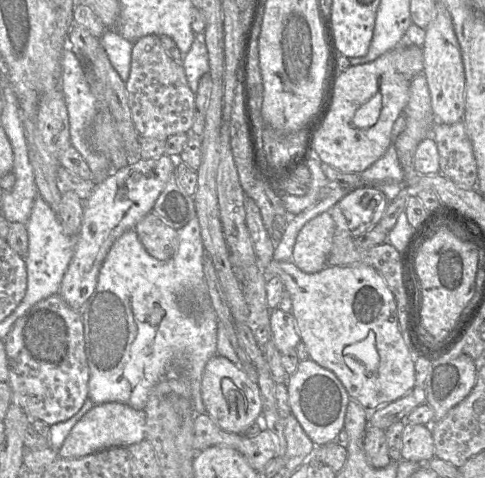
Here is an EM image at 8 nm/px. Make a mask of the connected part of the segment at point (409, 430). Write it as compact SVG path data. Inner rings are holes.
M406 422L402 434L401 457L412 462L428 462L435 457L435 447L430 425Z

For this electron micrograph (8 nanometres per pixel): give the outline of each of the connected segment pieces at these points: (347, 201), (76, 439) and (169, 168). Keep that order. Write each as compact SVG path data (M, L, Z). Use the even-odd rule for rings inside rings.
M360 186L349 191L328 212L338 233L358 237L380 221L389 203L379 189Z
M107 402L93 406L71 429L58 450L62 458L81 458L116 446L129 446L146 437L144 410L136 410L121 402Z
M166 154L148 160L132 159L127 166L113 170L107 178L96 182L90 197L83 200L83 217L79 233L76 236L74 255L63 276L59 290L61 297L72 309L78 311L94 292L101 264L115 240L125 231L134 229L135 225L146 214L152 212L153 205L164 189L166 182L171 175L174 175L176 161L176 158Z

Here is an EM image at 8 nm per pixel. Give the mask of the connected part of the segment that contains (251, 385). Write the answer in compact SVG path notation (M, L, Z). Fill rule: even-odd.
M215 355L206 364L201 396L206 413L223 430L241 434L262 413L262 401L258 383L226 357Z

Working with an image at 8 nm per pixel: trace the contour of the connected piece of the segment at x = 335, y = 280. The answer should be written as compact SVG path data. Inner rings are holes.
M271 260L266 269L265 275L278 276L282 280L285 290L288 291L292 300L292 315L295 320L297 333L305 344L309 358L321 367L332 371L345 387L349 397L357 401L364 409L378 409L381 403L391 403L403 397L411 391L415 385L415 356L404 341L399 329L397 318L397 307L391 290L386 285L382 276L370 265L365 263L348 263L348 265L331 266L326 265L316 273L305 273L291 261Z

